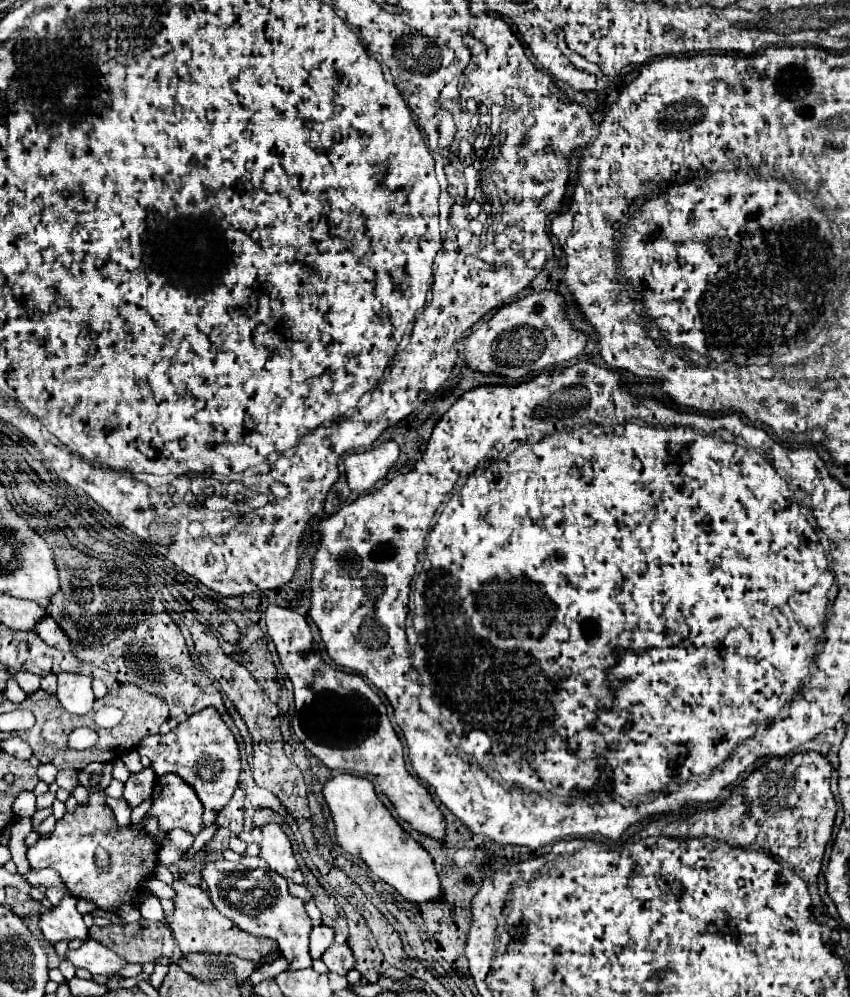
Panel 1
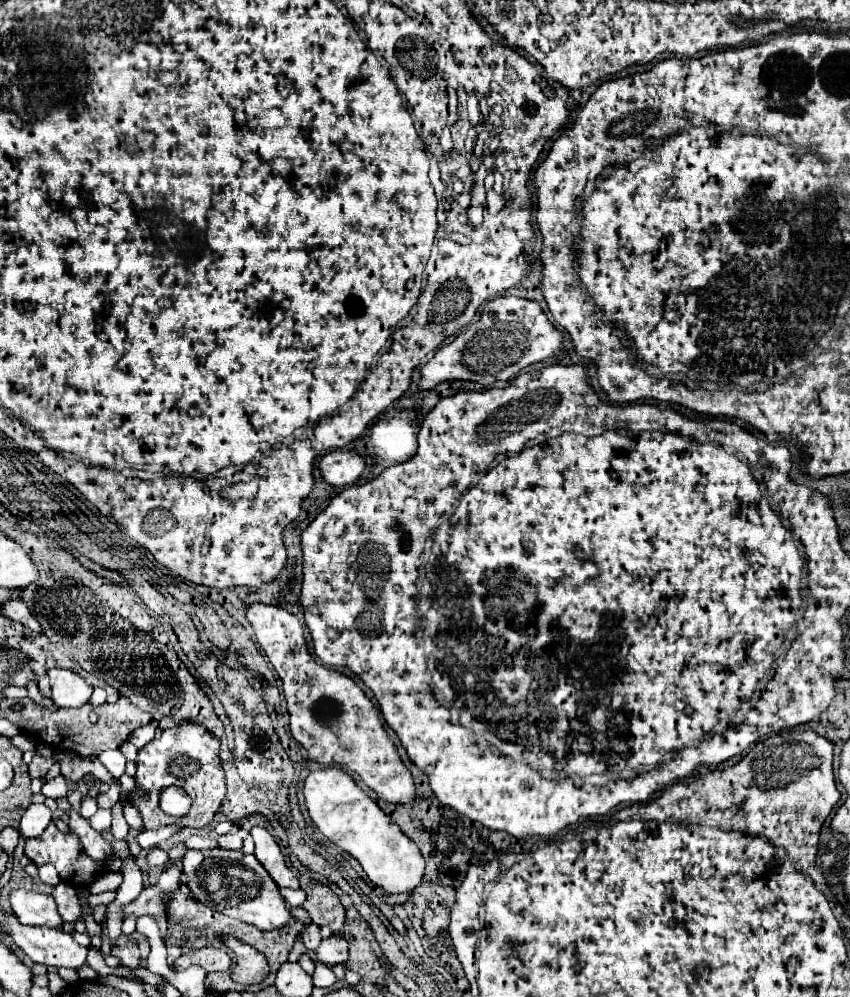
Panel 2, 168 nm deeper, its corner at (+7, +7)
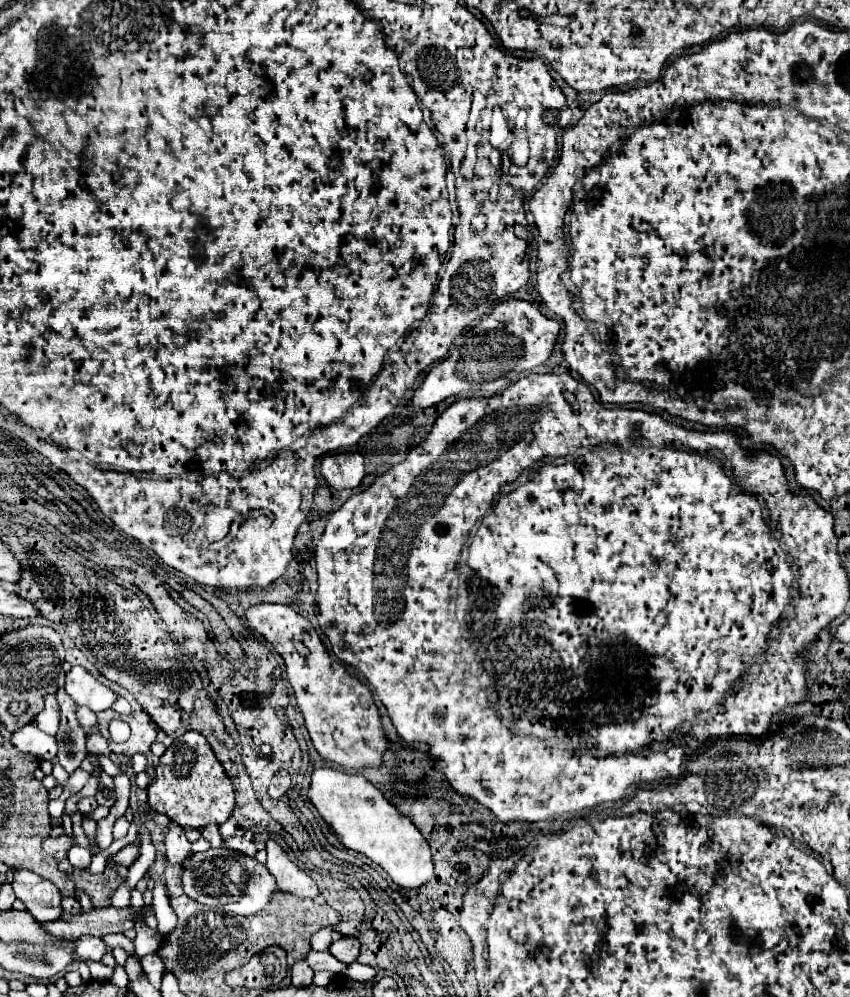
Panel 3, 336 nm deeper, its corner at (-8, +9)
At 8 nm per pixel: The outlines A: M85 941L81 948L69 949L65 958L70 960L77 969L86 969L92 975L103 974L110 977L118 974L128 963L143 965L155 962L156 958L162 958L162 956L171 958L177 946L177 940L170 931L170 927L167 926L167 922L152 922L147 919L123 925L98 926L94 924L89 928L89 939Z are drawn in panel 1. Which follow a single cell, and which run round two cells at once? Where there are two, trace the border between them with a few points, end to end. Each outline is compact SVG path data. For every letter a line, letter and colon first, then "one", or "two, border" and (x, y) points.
A: two, border (89, 938), (100, 941), (128, 962)

